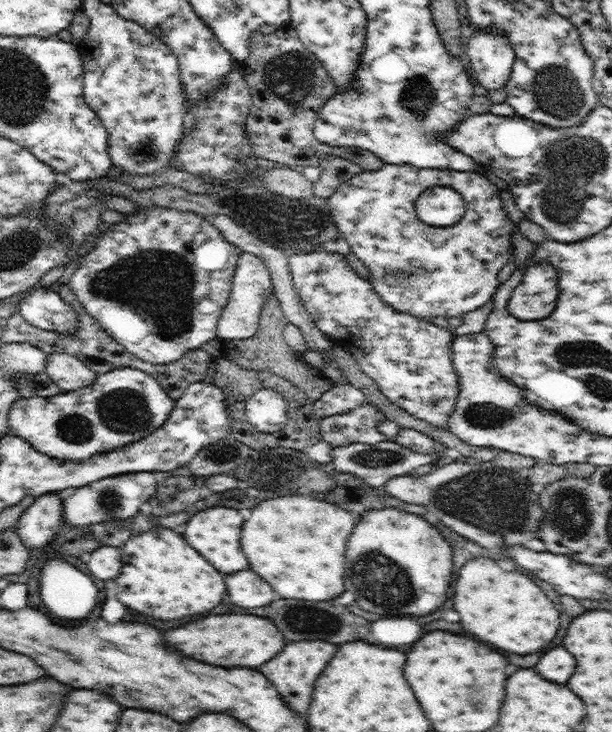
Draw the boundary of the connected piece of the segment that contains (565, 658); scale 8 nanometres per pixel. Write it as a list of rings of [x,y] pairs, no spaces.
[[[562,646],[548,650],[540,660],[538,660],[538,674],[550,682],[558,682],[558,684],[566,684],[570,680],[570,676],[574,674],[576,668],[576,660],[574,656],[570,656],[570,652],[566,652]]]

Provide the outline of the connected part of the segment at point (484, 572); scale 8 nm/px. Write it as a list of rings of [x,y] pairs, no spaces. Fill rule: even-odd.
[[[474,558],[462,566],[454,582],[454,610],[460,614],[462,626],[476,638],[516,654],[538,652],[554,640],[560,628],[558,610],[542,588],[518,570],[502,570],[490,558]]]

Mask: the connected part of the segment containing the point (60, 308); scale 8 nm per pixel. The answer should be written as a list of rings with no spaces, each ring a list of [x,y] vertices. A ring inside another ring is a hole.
[[[33,286],[26,292],[18,306],[18,312],[30,325],[54,332],[75,332],[79,318],[54,287]]]

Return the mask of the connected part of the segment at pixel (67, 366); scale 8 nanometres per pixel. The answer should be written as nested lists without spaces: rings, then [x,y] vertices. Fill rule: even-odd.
[[[68,353],[47,355],[45,372],[63,391],[75,391],[90,386],[97,378],[94,370]]]

